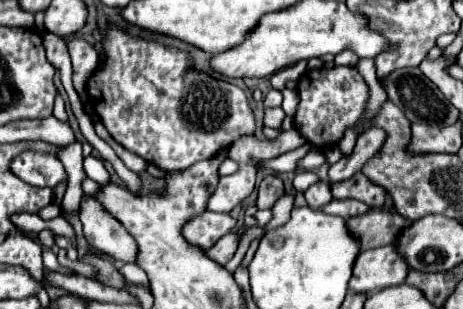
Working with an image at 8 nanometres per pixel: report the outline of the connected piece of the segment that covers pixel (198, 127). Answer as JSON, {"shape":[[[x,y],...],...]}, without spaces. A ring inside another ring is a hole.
{"shape":[[[108,26],[102,38],[102,56],[104,60],[86,82],[86,90],[96,114],[120,146],[142,156],[148,164],[154,164],[164,172],[186,170],[200,160],[216,156],[226,146],[232,146],[240,136],[252,136],[256,132],[254,112],[244,90],[226,80],[196,72],[192,68],[192,56],[180,48],[130,36],[116,26]]]}

